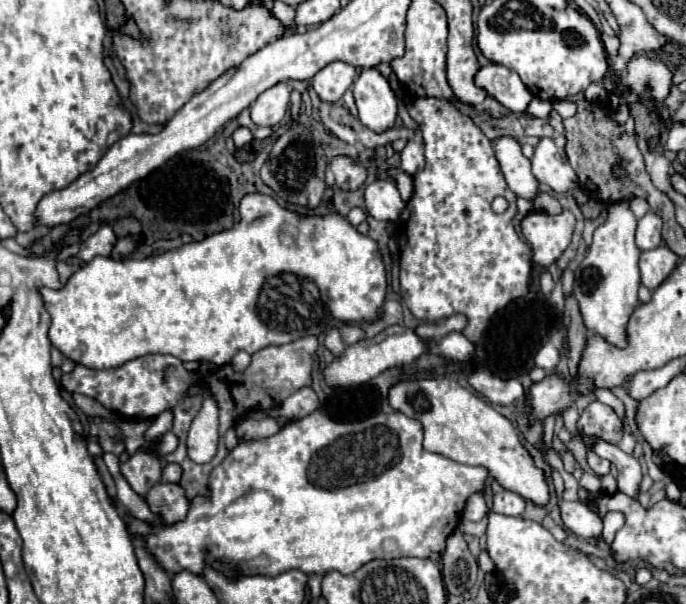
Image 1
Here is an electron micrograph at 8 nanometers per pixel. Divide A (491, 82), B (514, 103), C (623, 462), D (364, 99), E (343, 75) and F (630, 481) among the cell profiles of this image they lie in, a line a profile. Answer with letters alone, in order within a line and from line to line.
A B
C F
D
E

